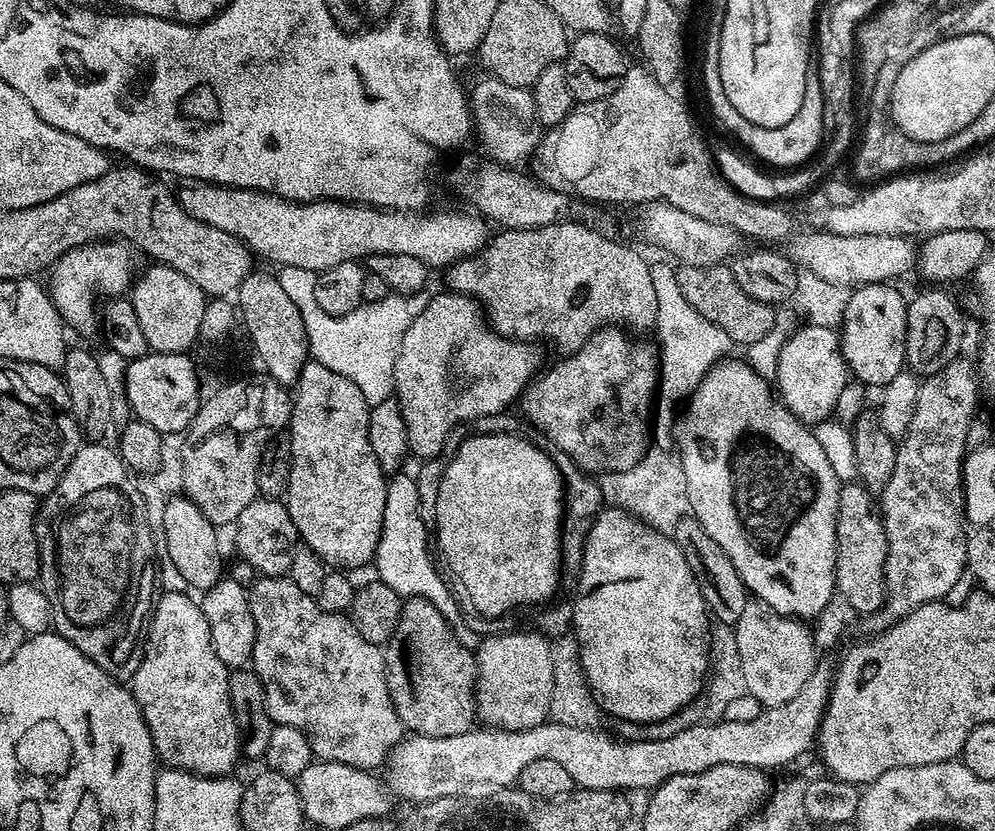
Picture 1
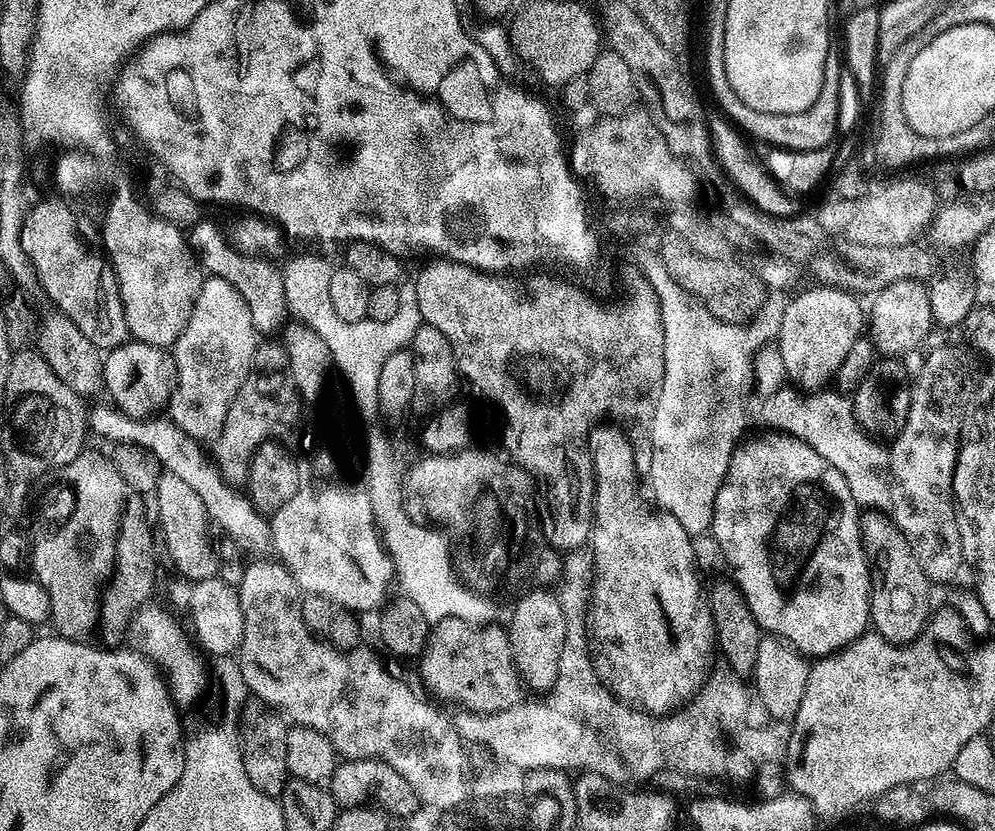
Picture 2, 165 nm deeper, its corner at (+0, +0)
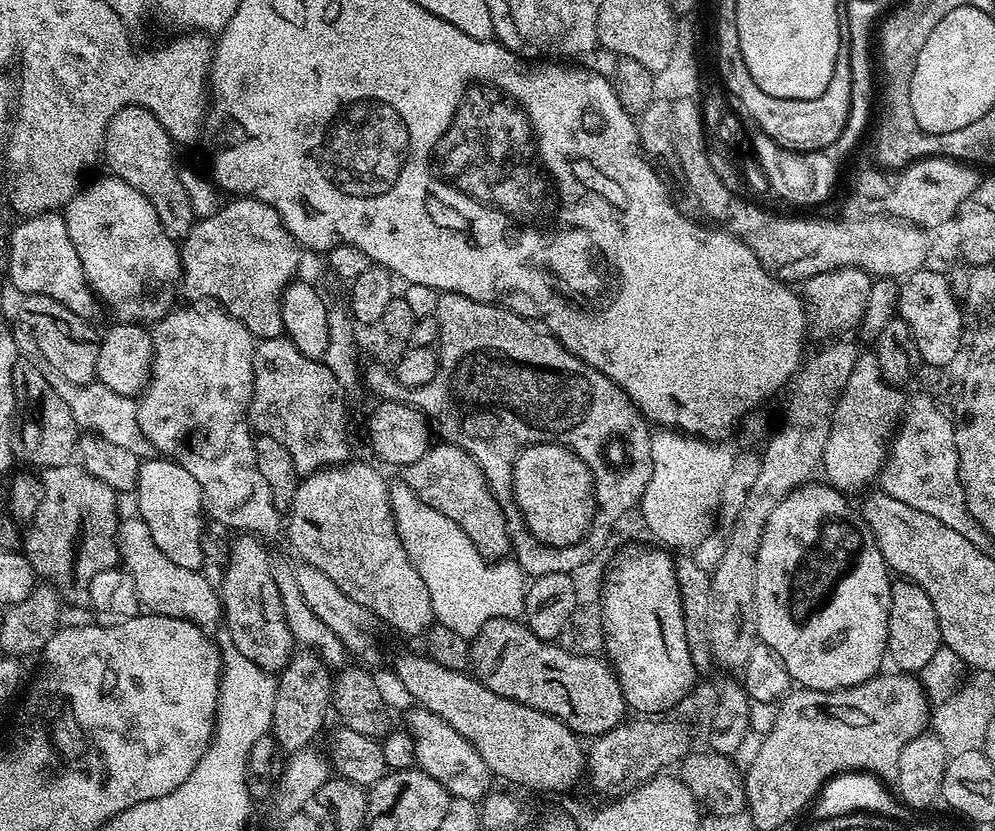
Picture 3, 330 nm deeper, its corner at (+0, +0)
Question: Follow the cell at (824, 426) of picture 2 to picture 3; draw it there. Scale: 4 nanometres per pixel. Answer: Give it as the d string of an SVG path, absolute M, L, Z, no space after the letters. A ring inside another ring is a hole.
M861 353L836 403L830 436L823 451L822 470L833 487L851 492L879 477L887 459L890 441L899 426L905 399L905 393L882 376L876 354Z

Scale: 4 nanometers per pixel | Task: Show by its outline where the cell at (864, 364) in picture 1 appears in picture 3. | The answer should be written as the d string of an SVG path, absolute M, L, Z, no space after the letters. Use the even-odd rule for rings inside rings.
M923 266L922 268L918 269L914 273L910 273L908 276L903 277L902 283L900 284L900 306L898 309L898 316L899 319L906 321L912 330L912 337L916 340L916 345L918 346L918 350L920 351L920 358L921 361L929 368L944 368L946 366L946 362L959 357L962 352L962 348L960 351L960 339L964 336L964 312L960 309L962 307L961 301L958 299L958 296L952 293L952 284L948 281L949 277L945 275L945 273L938 272L935 269L929 266Z

